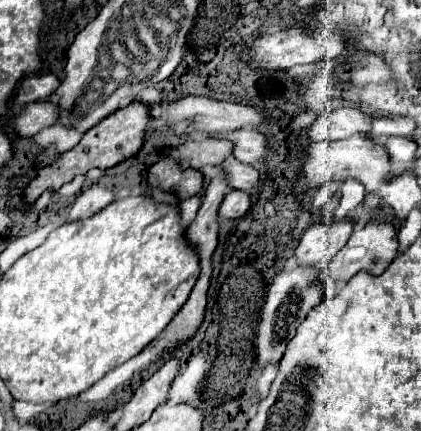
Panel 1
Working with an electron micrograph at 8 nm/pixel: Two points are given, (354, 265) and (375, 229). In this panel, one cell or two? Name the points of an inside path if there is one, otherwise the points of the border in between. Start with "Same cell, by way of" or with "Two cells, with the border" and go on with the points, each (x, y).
Same cell, by way of (359, 264), (370, 253)

